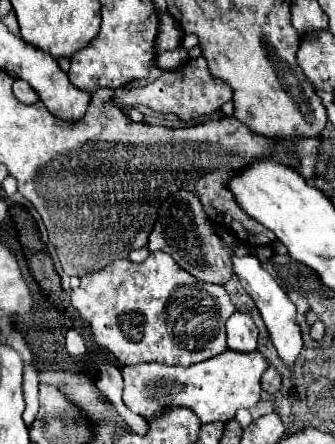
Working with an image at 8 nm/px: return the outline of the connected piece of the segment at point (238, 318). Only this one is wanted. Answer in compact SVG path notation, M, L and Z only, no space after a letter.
M234 312L226 320L226 332L228 332L228 348L230 350L238 350L238 352L256 350L258 328L248 314Z

